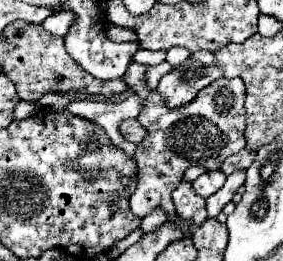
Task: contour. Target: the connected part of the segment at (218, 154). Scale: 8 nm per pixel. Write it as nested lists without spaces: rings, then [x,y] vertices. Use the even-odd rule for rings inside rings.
[[[131,61],[123,75],[129,89],[139,93],[143,99],[143,109],[137,121],[149,131],[135,151],[139,185],[129,199],[129,205],[137,217],[149,215],[159,205],[173,215],[175,207],[171,193],[177,189],[189,167],[203,165],[205,169],[219,169],[229,155],[245,147],[245,83],[241,79],[217,79],[201,89],[191,103],[169,109],[165,105],[165,97],[159,97],[157,91],[149,91],[145,85],[145,69],[145,65]]]

